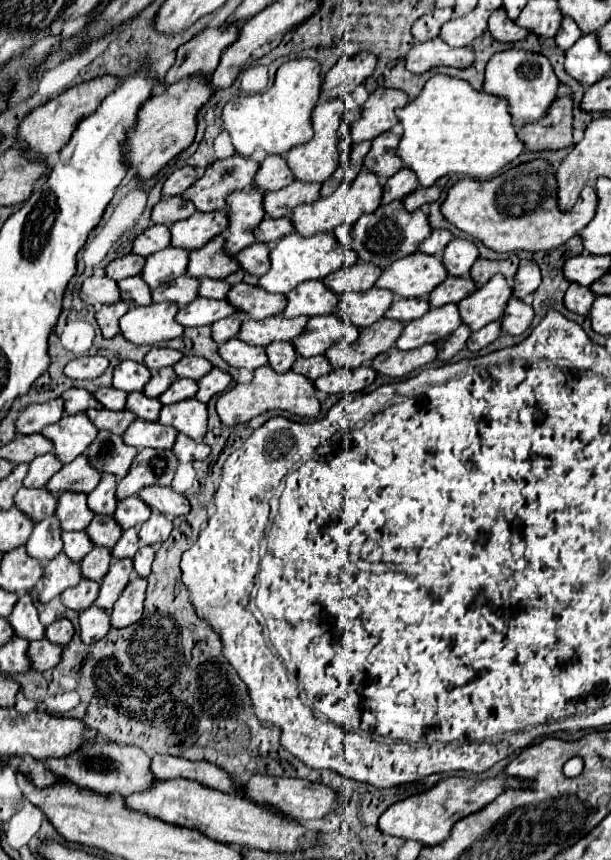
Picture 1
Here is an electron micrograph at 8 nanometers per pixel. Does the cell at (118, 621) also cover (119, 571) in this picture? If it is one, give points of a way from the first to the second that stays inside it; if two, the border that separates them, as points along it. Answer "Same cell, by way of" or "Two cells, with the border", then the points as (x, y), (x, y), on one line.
Two cells, with the border (111, 611), (116, 600), (118, 600), (120, 594), (122, 594), (135, 573)

